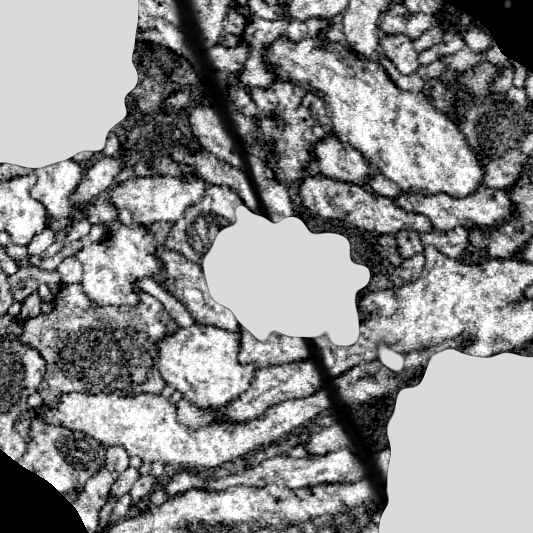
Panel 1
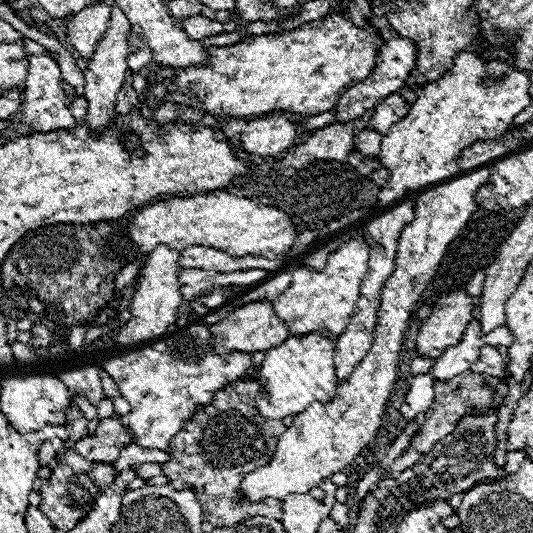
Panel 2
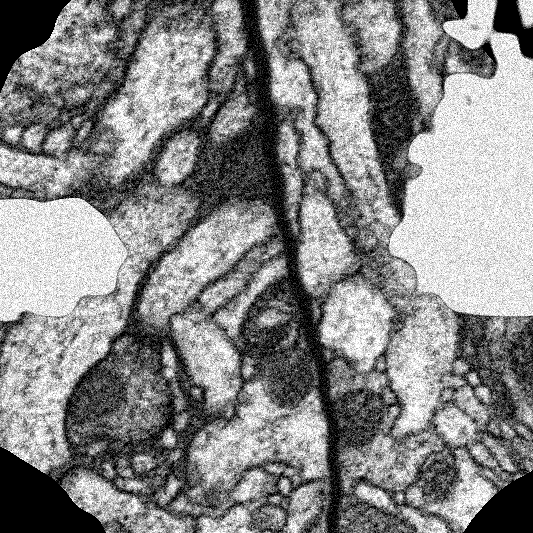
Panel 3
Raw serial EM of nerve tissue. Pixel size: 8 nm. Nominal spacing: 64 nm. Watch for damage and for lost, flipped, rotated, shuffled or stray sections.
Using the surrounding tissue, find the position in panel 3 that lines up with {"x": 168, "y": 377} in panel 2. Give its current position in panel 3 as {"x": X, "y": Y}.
{"x": 301, "y": 418}

